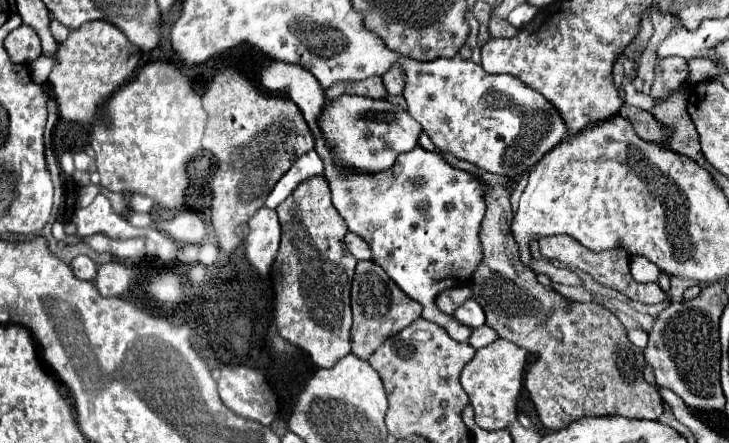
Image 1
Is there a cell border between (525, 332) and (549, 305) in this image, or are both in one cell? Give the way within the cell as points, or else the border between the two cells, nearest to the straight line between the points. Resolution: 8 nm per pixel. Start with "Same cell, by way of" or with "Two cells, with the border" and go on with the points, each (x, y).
Same cell, by way of (537, 320)

